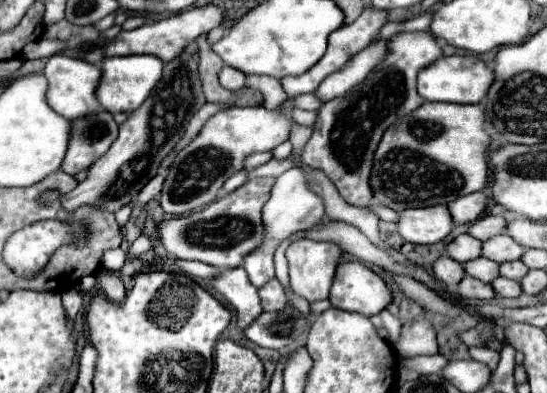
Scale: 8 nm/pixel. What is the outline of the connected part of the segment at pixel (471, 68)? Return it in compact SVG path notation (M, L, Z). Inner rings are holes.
M451 55L439 57L417 77L417 91L425 101L449 101L449 103L481 103L487 89L493 83L493 69L473 55Z

